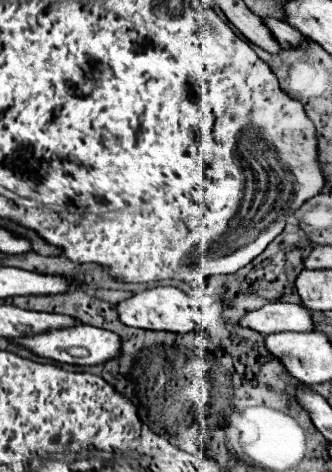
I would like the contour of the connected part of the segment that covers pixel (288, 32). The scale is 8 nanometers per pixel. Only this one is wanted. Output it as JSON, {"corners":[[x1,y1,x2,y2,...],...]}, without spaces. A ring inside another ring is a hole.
{"corners":[[266,18,264,24,270,30,270,34,276,38,276,42,280,44,280,48,294,48,294,46,298,46,304,40,304,36,296,28,288,26,284,20]]}

